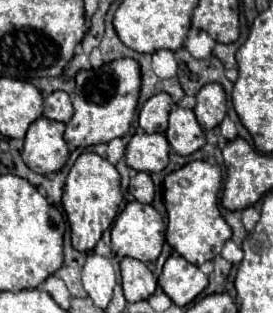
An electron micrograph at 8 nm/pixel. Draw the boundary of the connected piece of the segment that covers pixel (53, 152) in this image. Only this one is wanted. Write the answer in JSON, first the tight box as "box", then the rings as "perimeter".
{"box":[21,116,69,174],"perimeter":[[[41,116],[35,120],[25,136],[21,150],[23,162],[37,174],[51,174],[65,166],[69,158],[69,146],[63,140],[65,124]]]}

